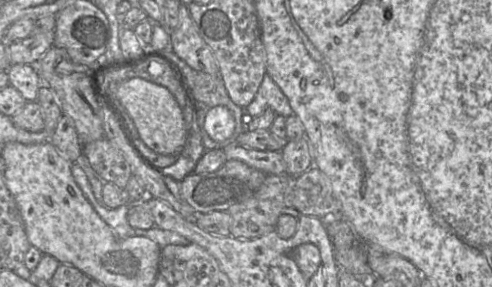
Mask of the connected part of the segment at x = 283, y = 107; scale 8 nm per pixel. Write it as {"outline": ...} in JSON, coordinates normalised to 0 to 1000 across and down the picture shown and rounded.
{"outline":[[[541,258],[518,341],[496,383],[506,408],[520,408],[545,376],[563,401],[577,408],[587,408],[598,397],[583,338]]]}

